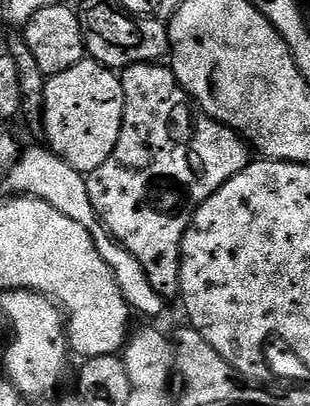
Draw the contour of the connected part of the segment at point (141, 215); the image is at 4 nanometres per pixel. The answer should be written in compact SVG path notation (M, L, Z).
M140 62L126 66L119 77L125 101L119 144L95 172L87 175L87 192L91 192L91 204L95 204L95 212L109 234L143 264L151 288L161 298L172 300L181 292L181 245L193 223L193 213L227 180L245 170L251 161L251 150L241 135L195 108L168 65Z

